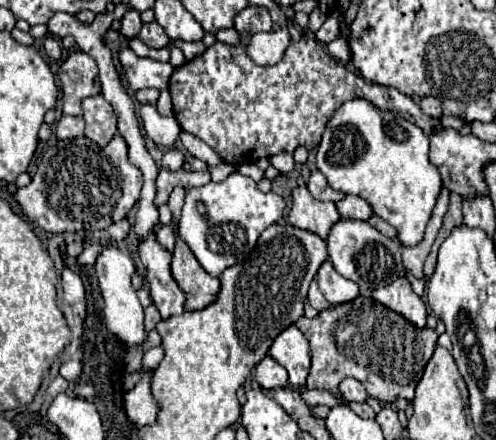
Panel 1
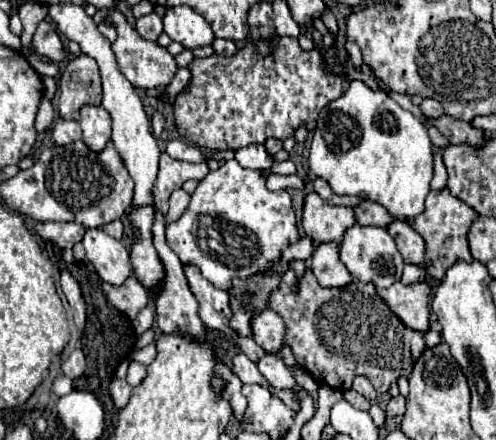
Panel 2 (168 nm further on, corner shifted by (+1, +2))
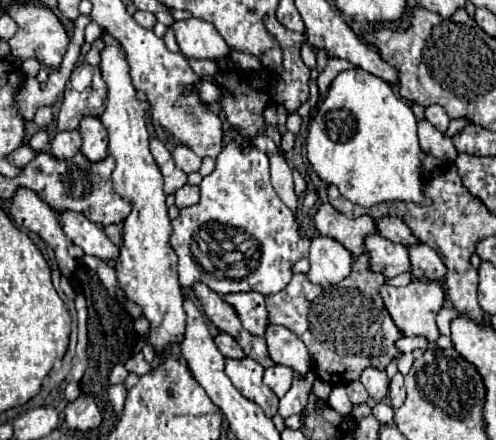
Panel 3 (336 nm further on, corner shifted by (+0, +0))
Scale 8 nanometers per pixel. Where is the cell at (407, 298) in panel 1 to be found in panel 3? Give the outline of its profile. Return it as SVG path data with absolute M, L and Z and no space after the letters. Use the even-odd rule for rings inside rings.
M413 279L409 285L405 287L391 287L391 285L383 285L381 287L381 297L385 303L385 309L389 311L393 323L397 325L397 329L403 335L417 335L417 337L425 337L429 343L435 343L439 337L439 329L435 323L435 315L439 313L439 309L445 303L445 291L439 283L435 281L419 281Z

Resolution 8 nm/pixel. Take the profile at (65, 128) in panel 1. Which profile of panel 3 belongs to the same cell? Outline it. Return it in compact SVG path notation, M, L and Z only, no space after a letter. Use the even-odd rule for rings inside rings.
M59 131L51 143L51 153L55 159L71 159L81 149L79 131Z

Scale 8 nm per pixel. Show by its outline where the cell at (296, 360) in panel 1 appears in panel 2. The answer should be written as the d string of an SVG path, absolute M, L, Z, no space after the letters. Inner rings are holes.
M268 309L268 313L260 313L260 317L252 319L254 341L272 355L278 355L286 341L286 325L278 313Z

